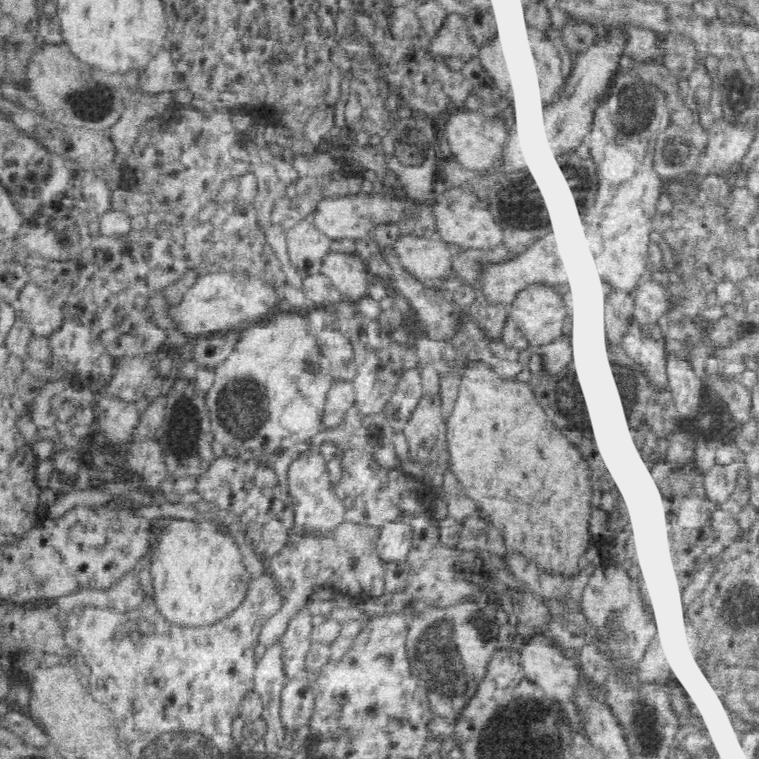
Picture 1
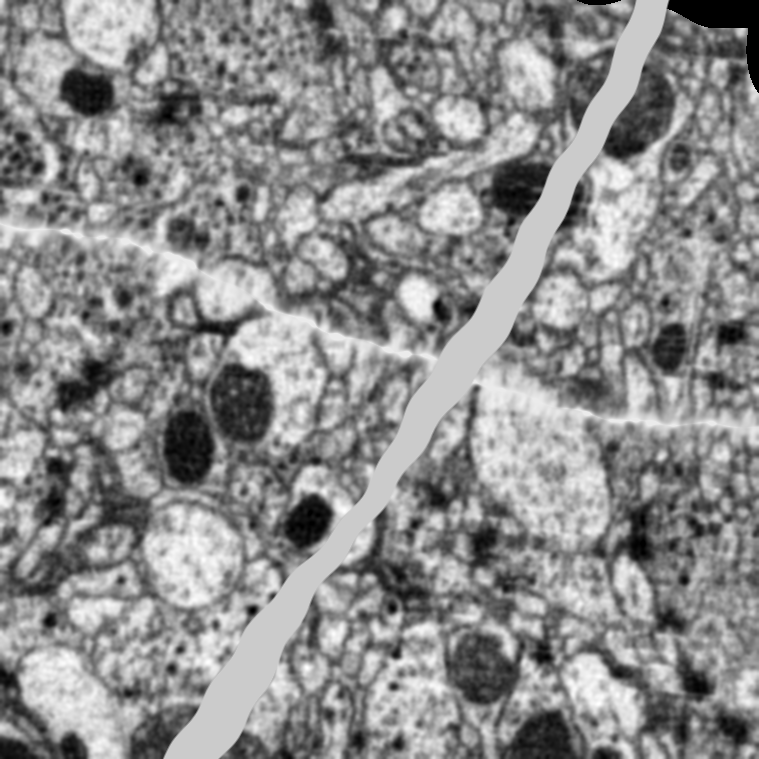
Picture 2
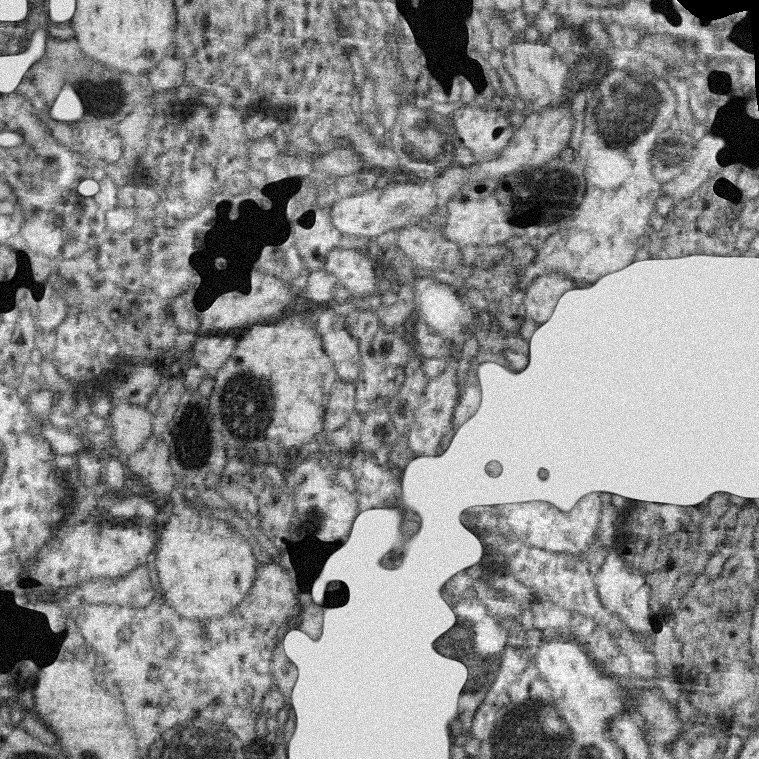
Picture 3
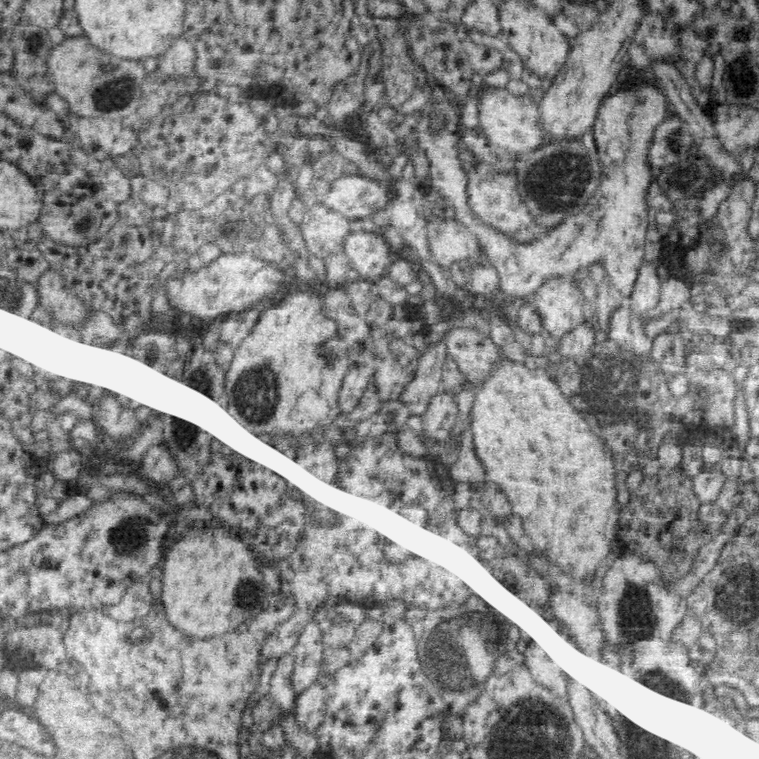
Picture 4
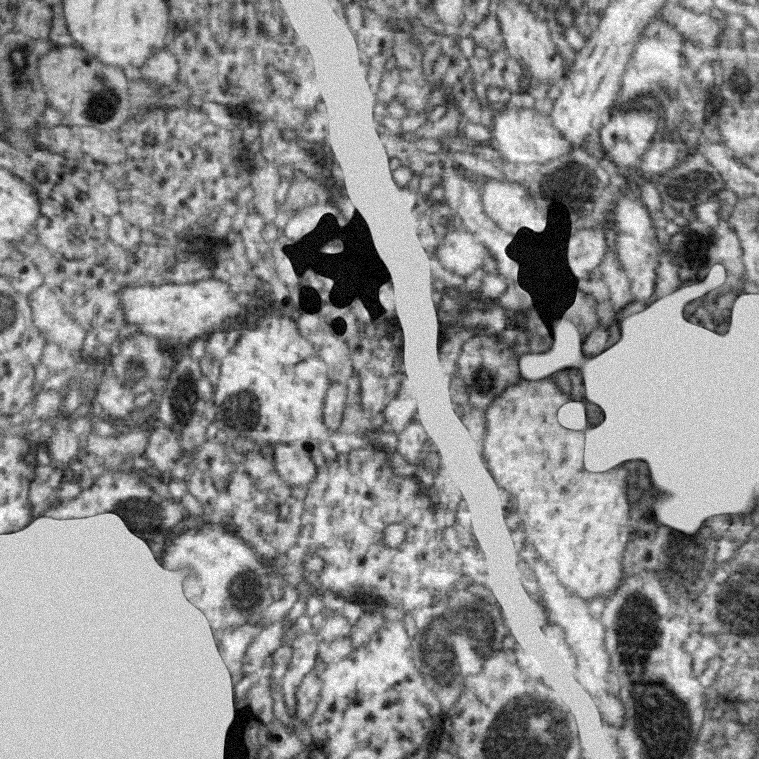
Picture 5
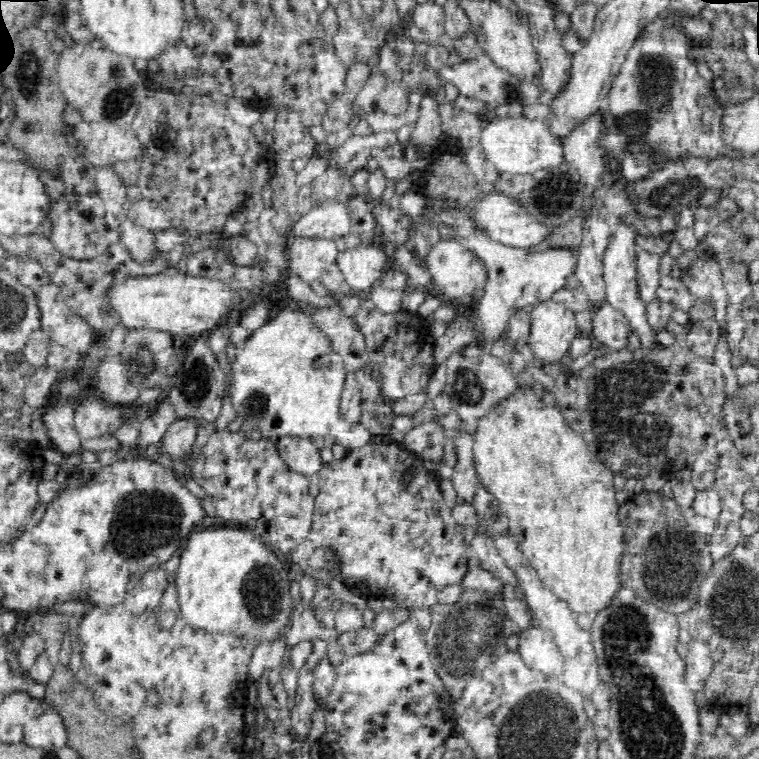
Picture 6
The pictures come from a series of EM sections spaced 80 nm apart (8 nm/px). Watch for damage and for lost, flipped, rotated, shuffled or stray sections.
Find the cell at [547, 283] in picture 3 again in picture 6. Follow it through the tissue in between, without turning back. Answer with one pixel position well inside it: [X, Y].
[553, 327]

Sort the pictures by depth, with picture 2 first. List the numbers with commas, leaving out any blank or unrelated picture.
2, 3, 1, 4, 5, 6

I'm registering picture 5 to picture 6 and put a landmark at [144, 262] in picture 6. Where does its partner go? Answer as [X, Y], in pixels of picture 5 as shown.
[137, 265]

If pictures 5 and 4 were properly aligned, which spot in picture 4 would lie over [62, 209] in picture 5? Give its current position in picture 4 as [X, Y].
[73, 198]

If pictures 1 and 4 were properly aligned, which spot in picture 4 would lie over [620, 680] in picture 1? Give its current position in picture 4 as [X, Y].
[639, 663]

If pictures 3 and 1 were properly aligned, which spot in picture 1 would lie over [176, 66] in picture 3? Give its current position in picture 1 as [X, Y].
[163, 70]

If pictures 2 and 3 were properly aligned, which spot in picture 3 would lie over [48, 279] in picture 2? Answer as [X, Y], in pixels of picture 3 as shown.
[57, 286]

